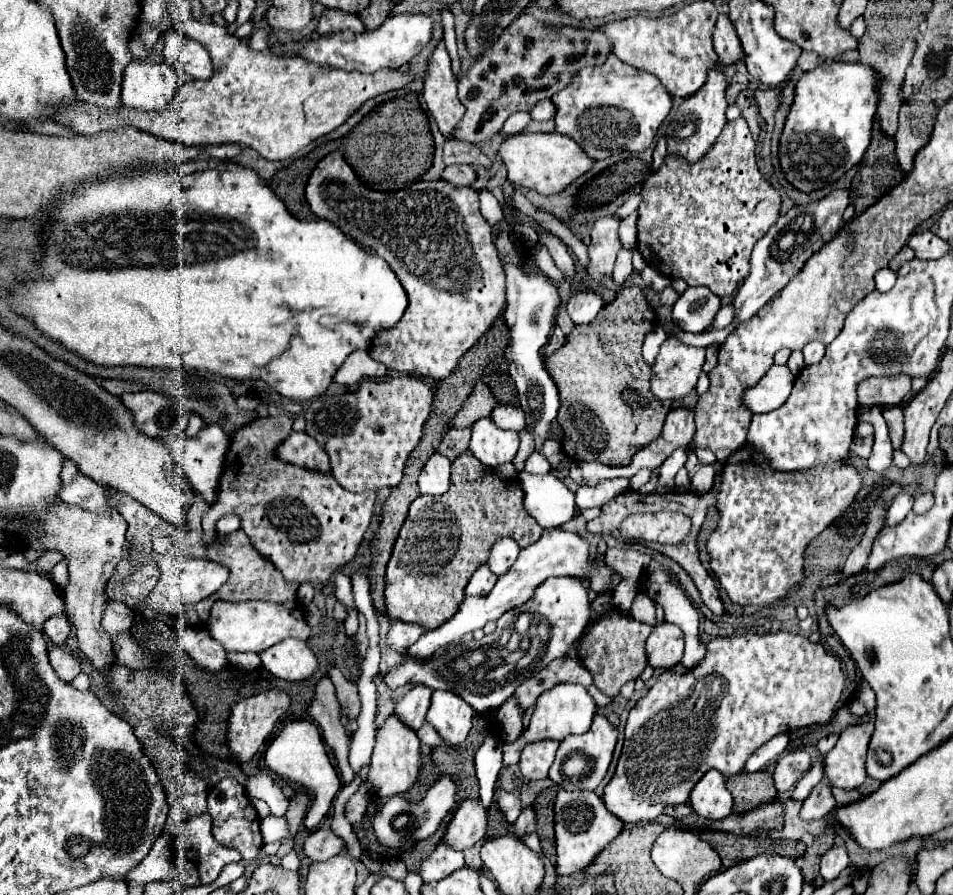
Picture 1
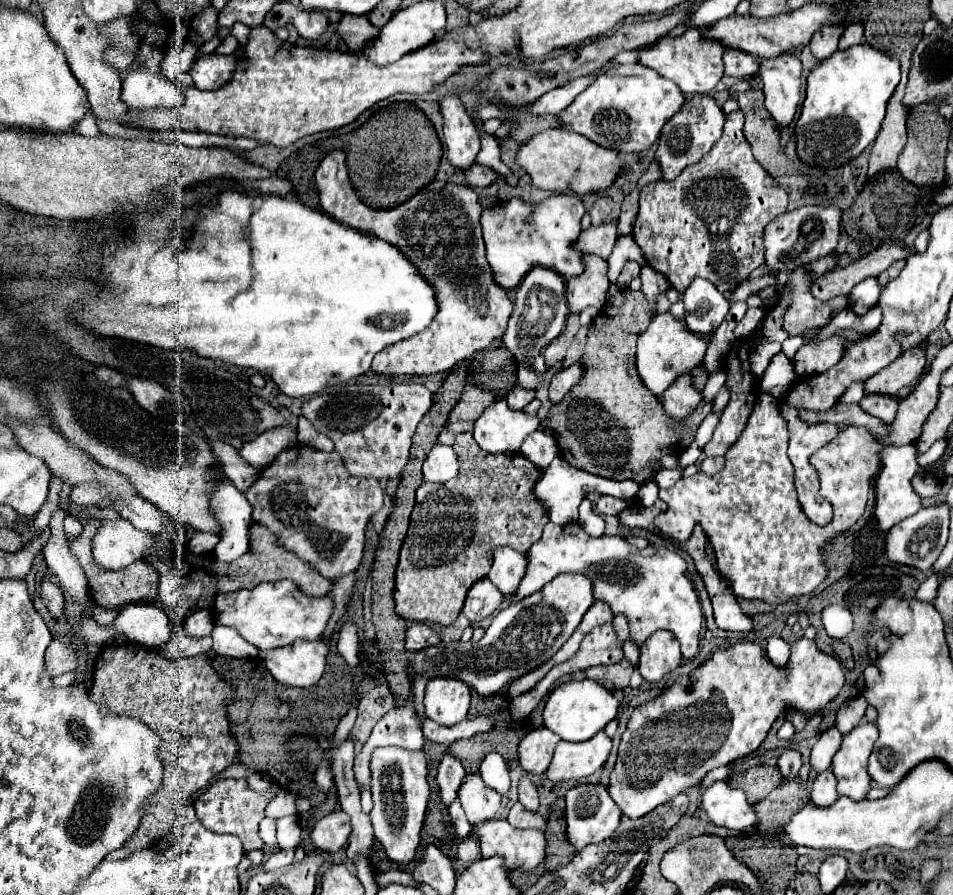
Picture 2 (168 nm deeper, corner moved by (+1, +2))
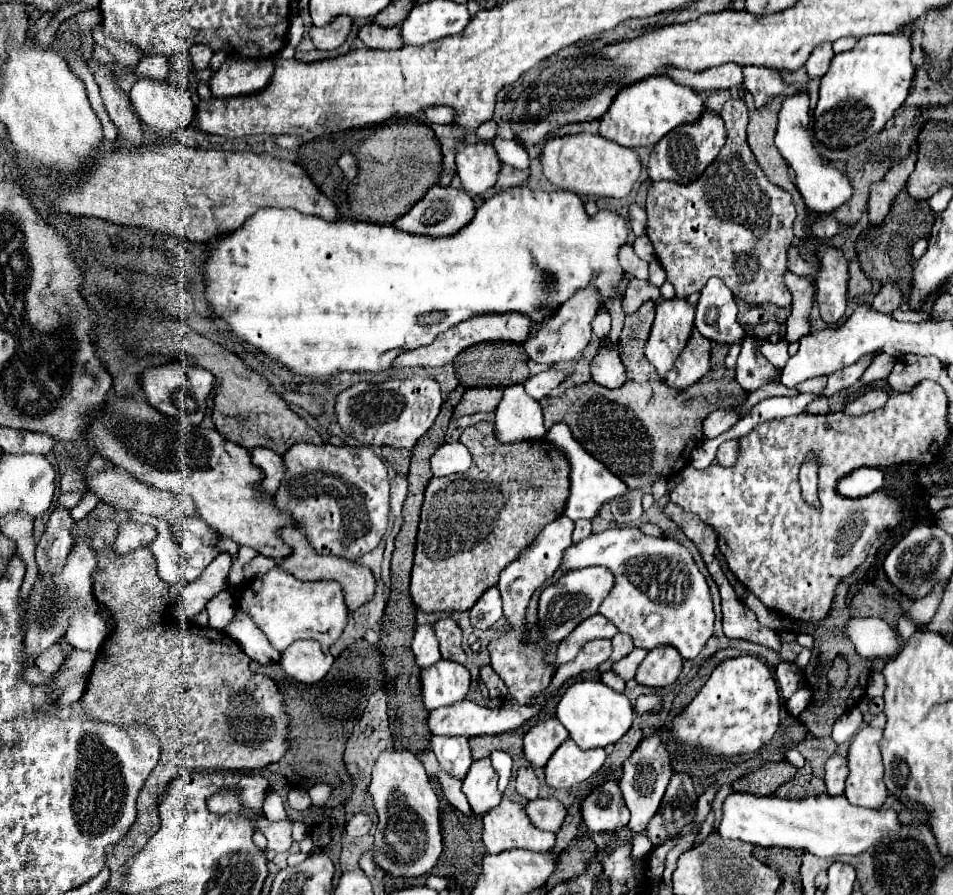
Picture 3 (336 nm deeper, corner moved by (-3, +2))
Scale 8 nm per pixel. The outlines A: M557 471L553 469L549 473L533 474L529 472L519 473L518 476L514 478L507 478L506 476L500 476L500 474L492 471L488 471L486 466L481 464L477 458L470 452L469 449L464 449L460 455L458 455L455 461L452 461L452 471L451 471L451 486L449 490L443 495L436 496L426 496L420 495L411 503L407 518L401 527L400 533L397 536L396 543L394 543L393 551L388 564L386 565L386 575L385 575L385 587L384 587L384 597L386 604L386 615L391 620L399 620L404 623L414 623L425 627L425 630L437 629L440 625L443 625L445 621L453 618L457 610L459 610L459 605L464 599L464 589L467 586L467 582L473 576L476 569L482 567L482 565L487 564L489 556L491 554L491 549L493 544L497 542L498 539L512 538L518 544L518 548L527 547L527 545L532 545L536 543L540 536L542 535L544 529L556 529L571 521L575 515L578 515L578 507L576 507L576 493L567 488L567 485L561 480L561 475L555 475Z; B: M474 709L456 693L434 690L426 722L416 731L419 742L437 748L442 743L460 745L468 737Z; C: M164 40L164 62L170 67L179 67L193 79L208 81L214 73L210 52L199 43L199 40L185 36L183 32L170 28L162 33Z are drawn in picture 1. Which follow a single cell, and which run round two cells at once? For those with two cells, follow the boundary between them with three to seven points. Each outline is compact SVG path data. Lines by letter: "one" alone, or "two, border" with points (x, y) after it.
A: two, border (518, 476), (517, 480), (523, 491), (523, 506), (533, 519), (544, 528)
B: two, border (426, 722), (433, 727), (443, 742)
C: one

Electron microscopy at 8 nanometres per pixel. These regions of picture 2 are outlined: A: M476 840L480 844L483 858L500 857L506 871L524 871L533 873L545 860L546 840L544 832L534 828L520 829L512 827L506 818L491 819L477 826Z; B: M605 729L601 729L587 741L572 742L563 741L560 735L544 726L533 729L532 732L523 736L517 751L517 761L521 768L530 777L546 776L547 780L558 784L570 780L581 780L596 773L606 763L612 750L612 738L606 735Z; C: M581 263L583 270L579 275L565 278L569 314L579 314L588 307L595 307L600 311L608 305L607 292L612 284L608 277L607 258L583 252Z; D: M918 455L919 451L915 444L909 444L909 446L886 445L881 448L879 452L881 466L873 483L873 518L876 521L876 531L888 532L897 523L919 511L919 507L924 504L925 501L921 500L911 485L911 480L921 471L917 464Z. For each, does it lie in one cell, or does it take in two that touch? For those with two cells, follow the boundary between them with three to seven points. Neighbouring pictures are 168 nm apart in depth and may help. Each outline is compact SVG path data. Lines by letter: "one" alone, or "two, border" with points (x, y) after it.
A: one
B: two, border (561, 740), (555, 745), (545, 774)
C: one
D: one

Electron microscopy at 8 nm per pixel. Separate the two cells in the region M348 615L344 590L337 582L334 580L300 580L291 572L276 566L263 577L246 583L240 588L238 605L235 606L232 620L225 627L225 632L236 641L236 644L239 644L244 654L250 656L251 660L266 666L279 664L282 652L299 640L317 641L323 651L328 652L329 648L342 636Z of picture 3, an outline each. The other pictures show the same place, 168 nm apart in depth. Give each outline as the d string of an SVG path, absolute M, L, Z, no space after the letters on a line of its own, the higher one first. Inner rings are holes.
M279 566L240 588L238 605L248 612L275 649L283 652L299 640L313 640L323 651L338 641L349 615L344 590L334 580L300 580Z
M235 606L232 620L225 627L227 635L239 644L244 654L250 656L251 660L266 666L268 664L279 664L282 652L275 649L253 621L253 617L244 610Z

